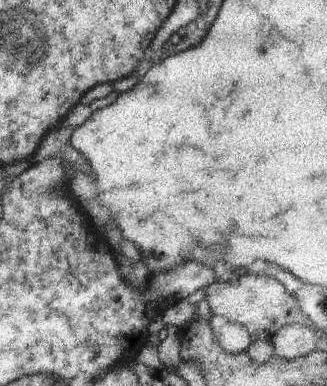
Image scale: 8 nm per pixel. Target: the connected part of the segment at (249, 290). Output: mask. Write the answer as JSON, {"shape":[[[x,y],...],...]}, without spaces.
{"shape":[[[238,272],[231,281],[216,281],[204,291],[212,317],[224,316],[234,324],[242,324],[250,331],[255,342],[274,343],[279,330],[298,325],[296,322],[299,315],[306,316],[298,298],[282,282],[268,276],[252,276],[252,273]]]}

